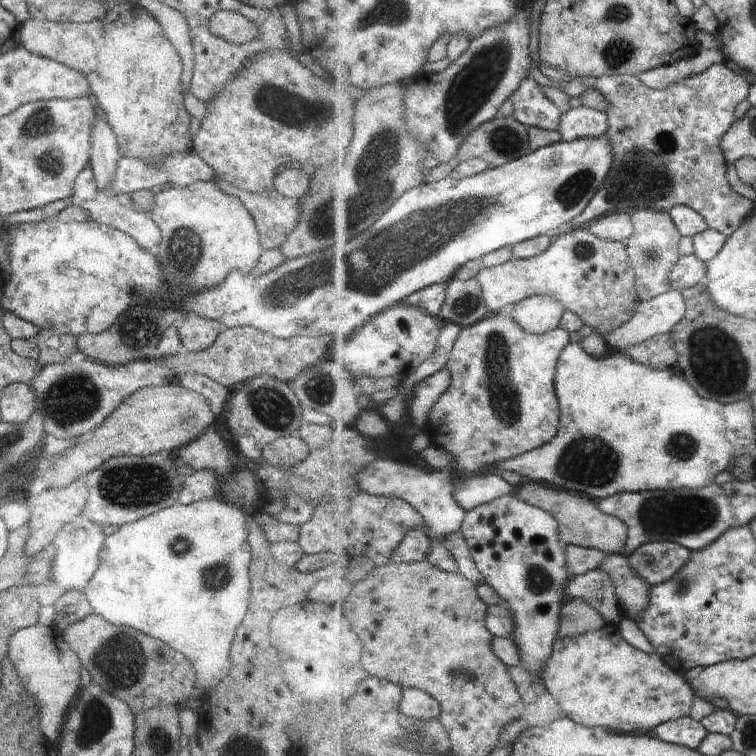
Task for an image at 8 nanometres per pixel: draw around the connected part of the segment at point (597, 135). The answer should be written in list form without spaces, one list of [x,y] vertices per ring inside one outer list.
[[[588,106],[572,109],[563,116],[561,133],[564,140],[572,142],[580,139],[602,139],[610,129],[610,118],[607,112],[602,112]]]

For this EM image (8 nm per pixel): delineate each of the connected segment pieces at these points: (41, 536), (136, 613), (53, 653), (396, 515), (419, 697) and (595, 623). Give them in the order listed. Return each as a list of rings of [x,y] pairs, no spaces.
[[[78,478],[72,484],[66,487],[50,488],[42,492],[42,494],[29,499],[31,506],[31,515],[29,516],[30,534],[24,552],[28,556],[38,554],[40,550],[46,548],[48,544],[53,544],[54,539],[59,532],[71,522],[74,522],[84,510],[88,500],[88,484],[84,478]]]
[[[212,497],[202,499],[202,502],[196,502],[196,504],[190,504],[190,506],[180,506],[178,504],[178,506],[166,508],[166,510],[159,510],[136,522],[121,526],[118,532],[106,537],[104,550],[100,552],[100,568],[84,587],[84,596],[92,604],[94,612],[110,624],[134,628],[134,630],[140,631],[145,635],[165,642],[168,646],[183,654],[192,663],[195,670],[195,675],[197,676],[196,686],[201,688],[204,693],[226,679],[229,672],[233,669],[234,664],[229,656],[229,648],[234,640],[237,628],[242,624],[249,608],[249,598],[251,596],[249,566],[252,560],[252,551],[247,541],[249,533],[247,526],[248,516],[250,515],[251,513],[239,506],[228,504],[228,500],[224,498]]]
[[[54,625],[30,626],[14,632],[8,642],[8,658],[12,660],[24,688],[30,692],[36,702],[40,704],[39,727],[42,734],[50,744],[56,745],[57,739],[63,729],[67,712],[74,700],[78,698],[78,692],[82,689],[80,684],[80,672],[82,666],[79,656],[76,656],[70,646],[63,642],[61,631]]]
[[[361,492],[351,503],[350,509],[336,509],[326,498],[314,509],[316,512],[311,520],[304,526],[299,526],[300,540],[297,540],[304,553],[309,554],[322,550],[332,553],[348,552],[350,556],[358,556],[358,560],[368,554],[368,558],[374,562],[386,564],[391,562],[396,549],[410,531],[424,528],[428,533],[429,530],[423,514],[412,503],[400,497]]]
[[[404,687],[403,691],[404,698],[401,710],[409,717],[426,720],[426,722],[440,720],[443,708],[430,693],[416,687]]]
[[[583,598],[569,599],[563,606],[563,625],[559,636],[560,639],[573,637],[600,630],[606,625],[604,615],[593,604]]]

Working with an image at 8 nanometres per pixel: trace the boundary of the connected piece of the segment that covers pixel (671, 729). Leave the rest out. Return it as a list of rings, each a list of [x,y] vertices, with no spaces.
[[[684,717],[660,725],[654,734],[666,742],[699,750],[711,732],[703,721],[694,717]]]

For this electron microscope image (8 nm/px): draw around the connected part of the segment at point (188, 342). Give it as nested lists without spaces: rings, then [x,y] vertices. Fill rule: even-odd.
[[[189,314],[183,323],[178,325],[179,335],[187,351],[202,352],[216,342],[219,334],[227,328],[218,320]]]

